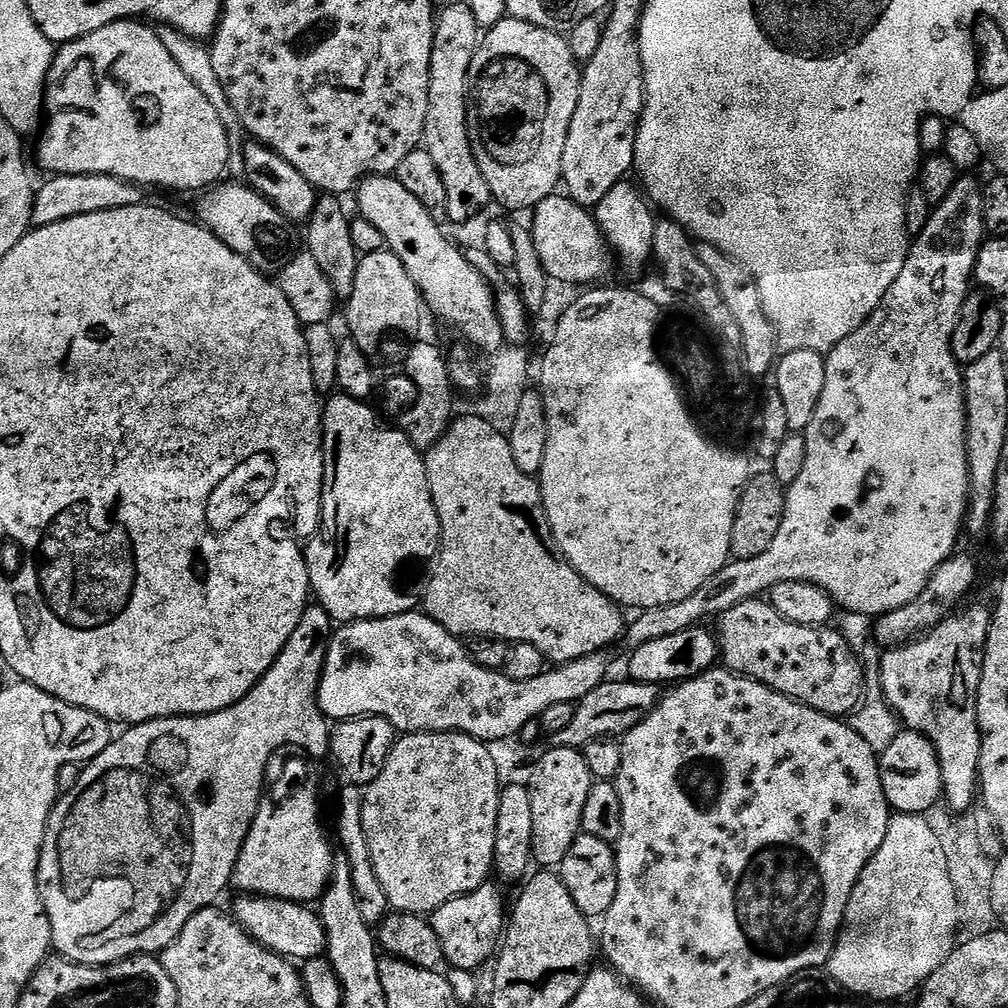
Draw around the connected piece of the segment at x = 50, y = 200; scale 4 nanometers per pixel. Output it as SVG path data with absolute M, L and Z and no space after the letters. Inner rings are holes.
M110 174L53 175L36 190L32 223L35 227L54 226L54 222L66 222L66 218L78 218L82 214L94 214L106 210L122 210L126 206L145 203L146 192L134 182L114 178Z

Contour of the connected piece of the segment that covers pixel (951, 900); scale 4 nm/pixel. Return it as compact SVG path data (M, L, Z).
M896 814L888 821L886 838L882 838L878 854L870 858L866 870L862 870L854 886L854 894L850 894L844 927L836 938L836 948L826 968L832 979L838 981L853 998L865 996L868 1000L900 1000L903 996L911 997L926 982L926 978L930 978L930 974L946 962L958 943L956 928L960 927L960 903L954 882L950 882L950 870L946 866L942 842L938 842L938 834L930 830L923 815Z

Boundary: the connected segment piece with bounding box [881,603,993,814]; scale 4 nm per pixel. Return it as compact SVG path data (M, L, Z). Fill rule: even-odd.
M969 603L967 606L952 612L944 621L934 626L919 638L913 640L911 643L907 643L903 647L887 649L881 658L882 690L884 691L888 705L899 717L899 723L903 725L905 729L922 733L934 746L934 750L938 754L938 762L942 766L942 782L944 783L943 799L946 801L947 807L956 814L964 814L964 811L966 810L968 812L974 804L972 799L974 799L975 796L977 799L978 796L978 785L980 782L980 723L978 722L976 703L978 702L978 690L980 689L982 670L984 669L984 644L988 640L988 631L992 625L993 614L993 609L989 607L989 605L987 608L984 604L971 604L972 603Z

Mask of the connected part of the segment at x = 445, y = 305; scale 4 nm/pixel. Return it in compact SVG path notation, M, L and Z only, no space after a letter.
M395 175L370 176L367 180L362 180L359 188L355 189L355 196L356 204L360 207L359 215L374 222L377 230L384 235L387 251L393 252L406 266L406 274L414 278L427 311L429 308L438 319L445 320L452 328L457 328L480 352L495 354L503 348L506 341L496 309L496 293L482 274L465 258L463 251L453 243L449 233L447 236L440 229L441 221L435 220L426 210L426 206L422 206L422 202L418 202L418 198L414 198L414 194L410 194L410 190L406 190L406 186L402 186L402 182L396 180Z

